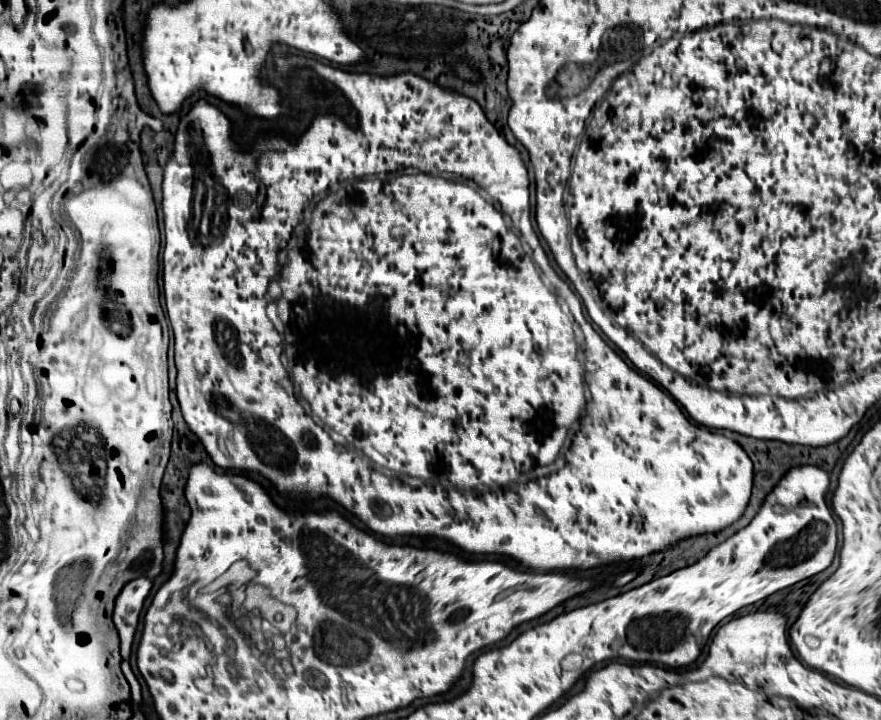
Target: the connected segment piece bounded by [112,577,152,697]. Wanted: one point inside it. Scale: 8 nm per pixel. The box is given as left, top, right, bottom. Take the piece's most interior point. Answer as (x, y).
(129, 603)

